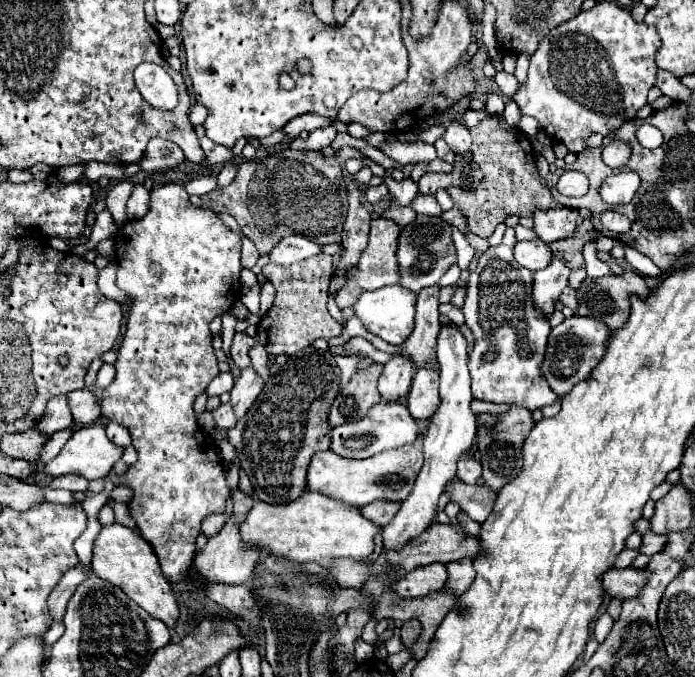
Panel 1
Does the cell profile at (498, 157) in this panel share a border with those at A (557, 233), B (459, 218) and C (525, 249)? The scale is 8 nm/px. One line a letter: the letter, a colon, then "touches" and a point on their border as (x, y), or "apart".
A: touches (542, 208)
B: touches (465, 216)
C: apart

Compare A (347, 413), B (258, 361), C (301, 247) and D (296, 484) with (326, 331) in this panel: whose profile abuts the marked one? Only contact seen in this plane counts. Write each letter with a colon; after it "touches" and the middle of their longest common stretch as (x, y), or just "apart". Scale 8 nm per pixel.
A: apart
B: touches (264, 348)
C: touches (295, 262)
D: touches (299, 349)

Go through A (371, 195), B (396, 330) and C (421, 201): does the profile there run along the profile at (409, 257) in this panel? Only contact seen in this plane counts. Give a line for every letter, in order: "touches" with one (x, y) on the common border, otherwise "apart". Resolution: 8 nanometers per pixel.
A: apart
B: touches (407, 288)
C: touches (430, 214)

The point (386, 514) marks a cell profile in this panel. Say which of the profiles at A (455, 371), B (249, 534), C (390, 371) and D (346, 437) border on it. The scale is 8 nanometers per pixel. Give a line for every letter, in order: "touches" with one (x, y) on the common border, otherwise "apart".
A: touches (394, 515)
B: touches (369, 519)
C: apart
D: apart

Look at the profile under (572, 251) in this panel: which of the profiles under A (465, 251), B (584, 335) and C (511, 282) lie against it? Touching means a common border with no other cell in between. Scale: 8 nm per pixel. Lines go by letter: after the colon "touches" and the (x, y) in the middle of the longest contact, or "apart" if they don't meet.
A: apart
B: apart
C: apart

